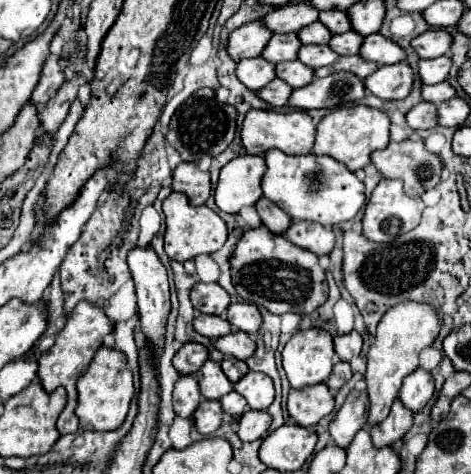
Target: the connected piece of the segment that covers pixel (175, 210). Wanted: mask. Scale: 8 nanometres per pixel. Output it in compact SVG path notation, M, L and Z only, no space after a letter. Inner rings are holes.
M171 192L163 202L163 214L165 214L165 252L171 260L185 262L199 254L213 254L217 252L225 240L227 240L227 226L219 218L217 212L213 212L209 206L191 206L187 196L181 192Z

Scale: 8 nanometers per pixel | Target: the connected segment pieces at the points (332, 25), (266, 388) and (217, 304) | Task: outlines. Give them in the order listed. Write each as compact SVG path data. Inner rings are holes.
M327 10L327 12L321 12L321 14L319 14L319 22L325 24L331 34L343 34L343 32L351 30L351 24L349 24L347 14L341 12L341 10Z
M247 372L237 384L235 392L243 394L251 410L265 410L271 406L275 398L273 380L269 376L263 376L261 372Z
M197 282L195 288L191 288L191 304L203 314L223 316L229 304L229 294L217 284Z

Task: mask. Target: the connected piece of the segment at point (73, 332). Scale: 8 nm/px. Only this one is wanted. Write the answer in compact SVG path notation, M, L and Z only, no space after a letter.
M77 302L77 306L73 308L73 312L67 316L67 324L65 328L57 334L57 340L55 340L55 346L47 352L43 352L39 356L39 378L41 378L41 384L45 390L55 390L57 386L65 386L67 390L67 406L65 410L61 412L61 418L57 420L57 430L59 434L73 434L79 430L79 424L77 424L77 416L73 414L75 410L75 404L77 404L77 390L75 390L75 382L79 376L83 376L83 372L87 372L95 352L101 348L103 344L103 338L113 332L115 328L115 322L111 318L107 318L107 314L103 312L103 308L99 308L97 304L93 302Z

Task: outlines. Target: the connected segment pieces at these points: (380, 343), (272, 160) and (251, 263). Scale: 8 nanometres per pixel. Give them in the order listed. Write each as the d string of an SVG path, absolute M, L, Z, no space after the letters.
M405 302L389 308L389 312L381 318L375 334L375 342L367 352L367 394L369 394L369 418L367 426L375 426L389 416L391 404L399 394L403 378L419 368L419 352L433 344L439 334L439 318L433 306Z
M279 150L265 154L267 172L263 176L263 196L275 202L293 220L311 220L333 226L351 220L365 204L365 184L347 172L347 166L331 156L287 156Z
M265 226L251 228L241 236L231 256L231 276L237 294L245 302L263 306L271 314L311 314L329 294L325 270L319 266L317 256L287 242L283 234L269 232Z

